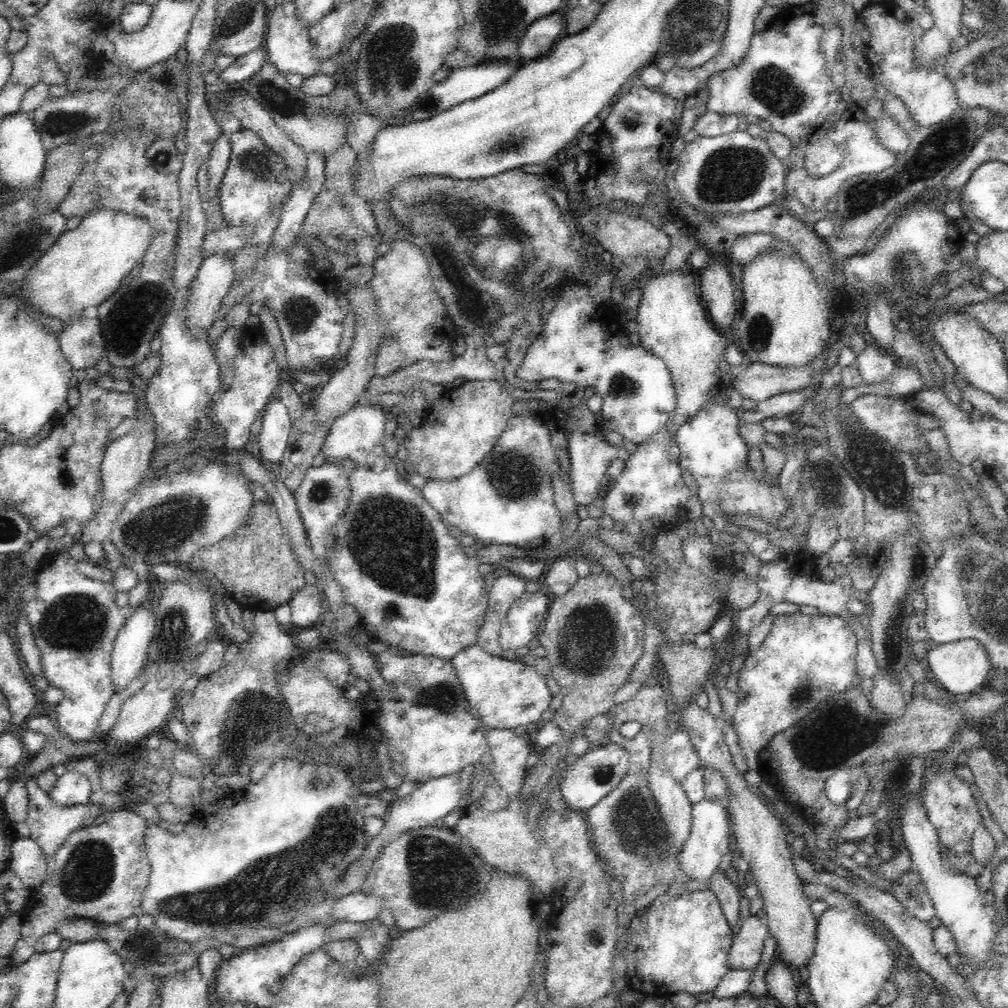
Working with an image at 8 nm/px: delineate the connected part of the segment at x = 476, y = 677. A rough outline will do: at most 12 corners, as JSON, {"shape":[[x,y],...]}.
{"shape":[[478,645],[451,660],[492,729],[540,722],[552,694],[530,660]]}

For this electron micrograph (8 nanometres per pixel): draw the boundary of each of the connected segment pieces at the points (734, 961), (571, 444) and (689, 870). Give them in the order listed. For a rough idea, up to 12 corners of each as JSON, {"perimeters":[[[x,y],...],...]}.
{"perimeters":[[[767,916],[741,919],[729,968],[754,971],[763,954]],[[570,432],[571,488],[577,506],[599,496],[624,447],[588,432]],[[725,800],[693,804],[682,871],[708,883],[733,851]]]}

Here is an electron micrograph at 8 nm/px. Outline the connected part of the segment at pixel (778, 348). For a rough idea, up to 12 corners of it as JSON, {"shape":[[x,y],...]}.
{"shape":[[796,255],[745,265],[740,350],[804,367],[827,352],[830,298]]}

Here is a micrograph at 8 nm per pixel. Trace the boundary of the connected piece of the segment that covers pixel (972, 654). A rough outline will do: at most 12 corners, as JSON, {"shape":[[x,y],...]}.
{"shape":[[972,639],[936,645],[927,660],[950,694],[967,696],[992,669]]}

